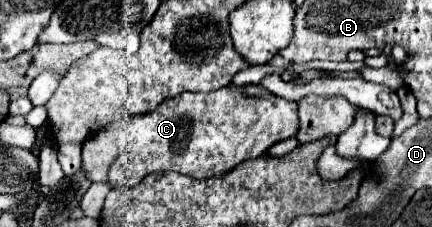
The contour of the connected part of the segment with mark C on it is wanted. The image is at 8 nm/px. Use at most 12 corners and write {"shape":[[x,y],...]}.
{"shape":[[260,86],[182,92],[132,118],[110,188],[224,174],[298,130]]}

